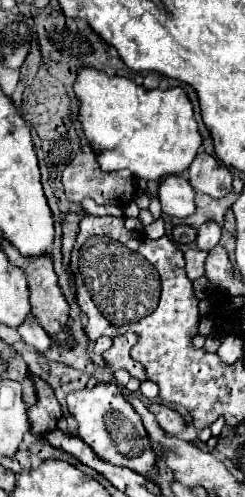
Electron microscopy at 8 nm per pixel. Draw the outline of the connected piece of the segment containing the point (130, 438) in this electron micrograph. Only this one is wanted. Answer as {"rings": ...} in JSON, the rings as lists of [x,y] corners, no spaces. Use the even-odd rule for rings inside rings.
{"rings":[[[100,382],[94,388],[82,388],[76,392],[70,392],[66,396],[68,412],[78,422],[78,436],[90,444],[90,448],[106,462],[116,466],[126,466],[138,474],[144,474],[146,478],[154,476],[156,468],[156,456],[150,448],[150,438],[142,426],[140,416],[134,412],[134,408],[126,402],[124,394],[114,382]]]}

